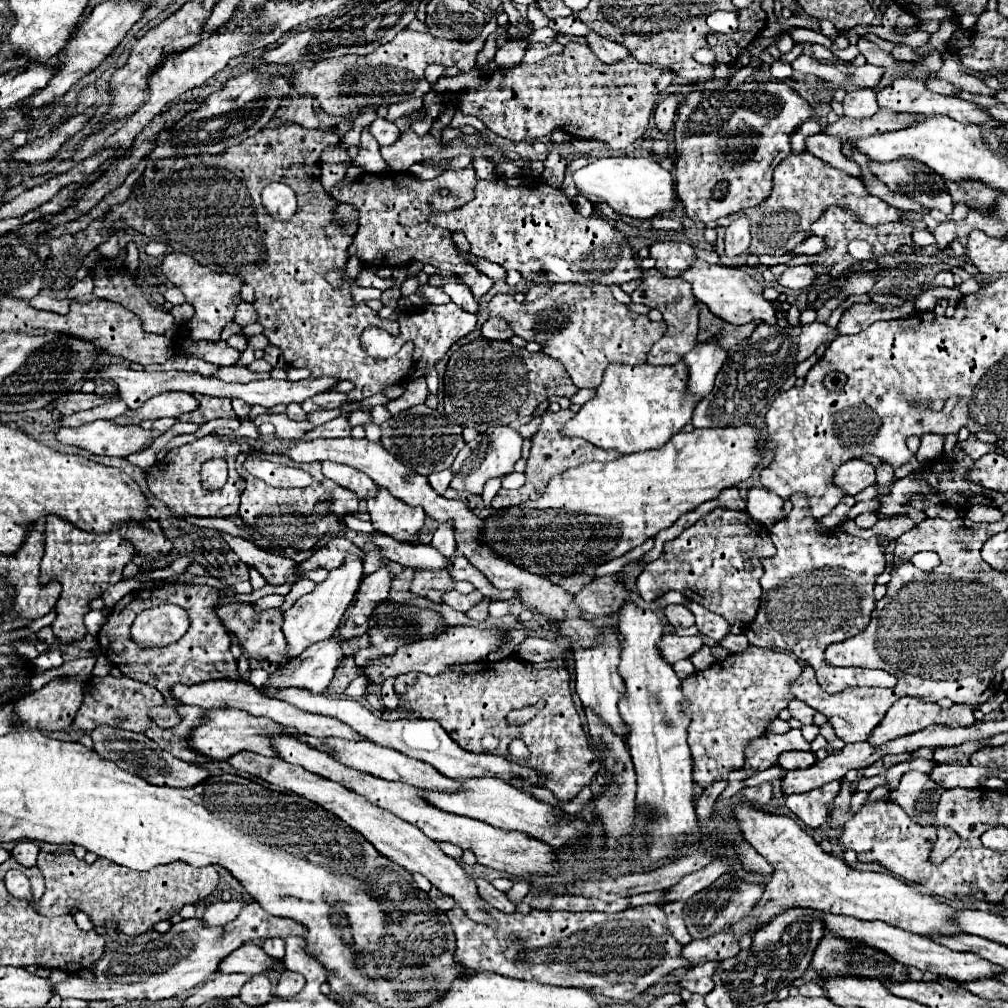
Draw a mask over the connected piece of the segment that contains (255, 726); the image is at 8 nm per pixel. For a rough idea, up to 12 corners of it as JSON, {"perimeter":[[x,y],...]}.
{"perimeter":[[209,709],[185,745],[209,759],[239,751],[273,757],[287,731],[237,709]]}

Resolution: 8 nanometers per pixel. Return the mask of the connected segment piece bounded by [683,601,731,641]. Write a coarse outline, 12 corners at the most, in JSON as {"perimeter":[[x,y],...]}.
{"perimeter":[[685,601],[701,635],[721,641],[731,625],[699,603]]}

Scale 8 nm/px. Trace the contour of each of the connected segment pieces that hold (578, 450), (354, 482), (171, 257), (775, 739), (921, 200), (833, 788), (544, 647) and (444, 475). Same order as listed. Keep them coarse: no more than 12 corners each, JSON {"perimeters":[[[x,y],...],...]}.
{"perimeters":[[[547,411],[525,467],[525,485],[491,507],[537,499],[549,479],[587,461],[617,459],[559,429],[573,413]],[[323,461],[323,475],[351,489],[359,499],[377,495],[377,485],[361,471]],[[169,253],[161,271],[195,315],[181,331],[217,341],[233,321],[241,281],[185,253]],[[801,729],[765,733],[745,751],[741,771],[729,773],[729,785],[717,802],[733,797],[741,779],[777,763],[785,751],[809,751]],[[909,159],[871,161],[891,191],[927,209],[953,213],[945,181]],[[839,781],[787,795],[785,805],[807,825],[821,827]],[[527,637],[517,655],[531,663],[565,659],[567,649],[557,643]],[[451,469],[429,475],[429,483],[439,495],[445,493]]]}

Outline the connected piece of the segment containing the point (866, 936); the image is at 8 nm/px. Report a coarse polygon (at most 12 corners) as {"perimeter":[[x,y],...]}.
{"perimeter":[[825,913],[825,929],[905,965],[967,983],[1003,971],[929,937]]}

